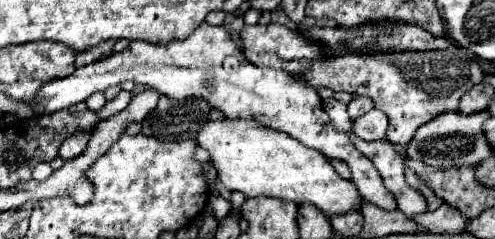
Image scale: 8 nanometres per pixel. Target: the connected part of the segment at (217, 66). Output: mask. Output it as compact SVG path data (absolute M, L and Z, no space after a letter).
M202 22L186 40L170 40L156 44L134 40L126 50L118 54L76 68L72 76L52 80L52 84L44 84L44 88L40 88L36 96L34 112L54 114L78 102L84 102L90 94L104 92L106 88L124 80L154 88L174 100L182 100L188 96L204 98L212 108L222 110L226 118L252 118L270 128L286 132L304 146L318 150L326 158L338 158L346 162L352 174L350 180L356 184L364 200L384 210L396 210L396 200L384 188L384 182L380 180L376 168L372 168L372 162L358 152L346 132L338 132L334 126L332 132L328 130L330 118L324 112L324 104L318 92L284 70L256 68L254 64L248 64L242 52L234 46L224 26L210 26Z

